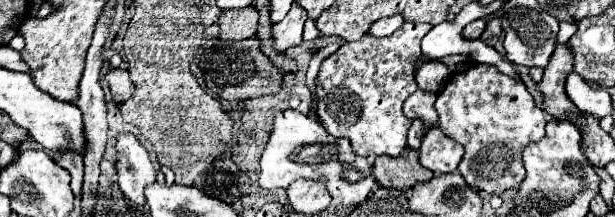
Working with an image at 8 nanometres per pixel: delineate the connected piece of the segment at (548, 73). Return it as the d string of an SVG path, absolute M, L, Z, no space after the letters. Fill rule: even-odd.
M557 44L551 60L549 60L549 66L543 70L543 80L539 82L539 92L543 96L543 110L547 114L551 114L555 120L569 120L569 122L575 122L571 118L571 114L579 114L575 104L569 100L569 96L565 94L565 78L567 74L573 70L573 54L569 50L569 46L561 46Z

